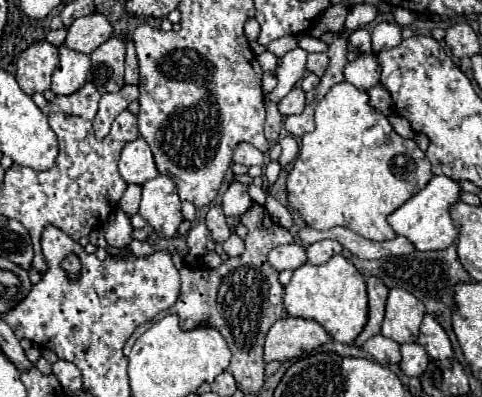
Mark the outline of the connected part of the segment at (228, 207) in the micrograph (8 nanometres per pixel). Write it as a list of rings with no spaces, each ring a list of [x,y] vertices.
[[[232,183],[222,197],[222,209],[226,217],[242,215],[248,211],[250,205],[252,205],[252,199],[246,193],[246,185],[240,185],[240,183]]]

